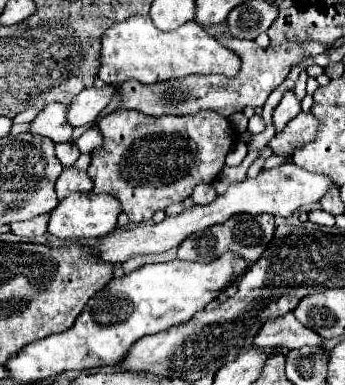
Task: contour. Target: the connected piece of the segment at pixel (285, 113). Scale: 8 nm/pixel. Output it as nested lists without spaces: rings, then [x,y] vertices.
[[[287,91],[283,95],[283,99],[281,99],[281,103],[273,111],[273,127],[275,127],[275,133],[279,133],[299,111],[301,111],[299,99],[293,95],[293,91]]]

